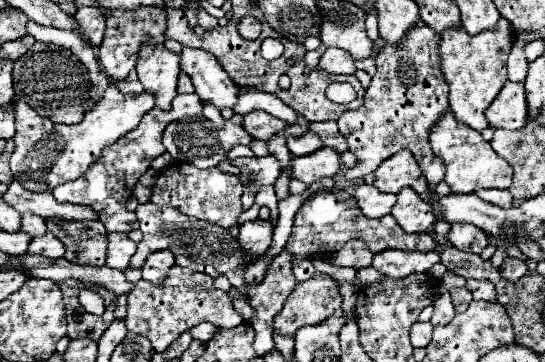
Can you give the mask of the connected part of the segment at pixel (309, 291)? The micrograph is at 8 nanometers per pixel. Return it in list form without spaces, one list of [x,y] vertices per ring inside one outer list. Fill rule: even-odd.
[[[315,273],[311,279],[297,283],[287,297],[281,313],[275,317],[273,329],[281,335],[295,335],[303,325],[315,325],[327,317],[343,315],[337,283],[325,273]]]

